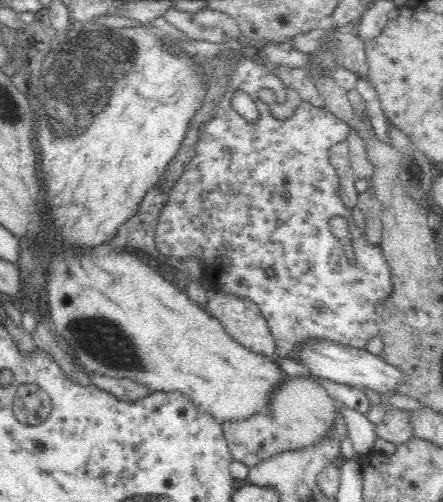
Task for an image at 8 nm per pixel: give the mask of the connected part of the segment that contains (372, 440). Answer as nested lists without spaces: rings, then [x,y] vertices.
[[[348,406],[340,410],[346,422],[346,428],[348,428],[347,437],[350,438],[355,453],[364,457],[376,452],[376,440],[378,439],[375,432],[376,425],[370,423],[365,414],[348,408]]]

